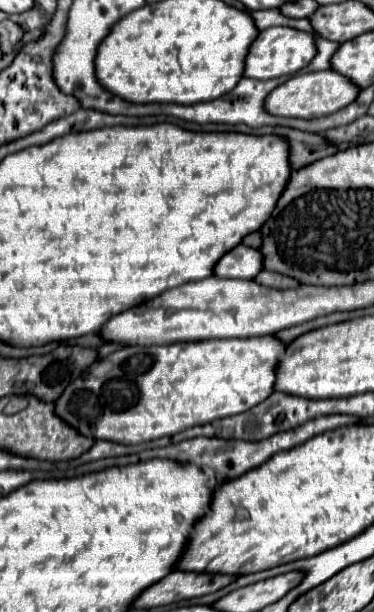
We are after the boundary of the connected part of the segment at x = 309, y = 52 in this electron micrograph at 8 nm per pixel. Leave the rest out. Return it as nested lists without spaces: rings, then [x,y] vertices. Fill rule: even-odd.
[[[269,27],[257,35],[245,57],[243,77],[251,79],[277,79],[283,75],[293,75],[303,69],[315,57],[315,43],[311,33],[295,31],[291,27]]]

